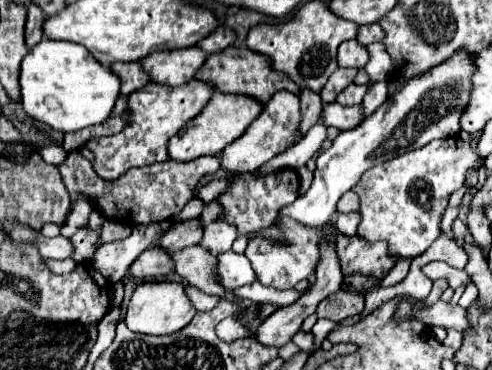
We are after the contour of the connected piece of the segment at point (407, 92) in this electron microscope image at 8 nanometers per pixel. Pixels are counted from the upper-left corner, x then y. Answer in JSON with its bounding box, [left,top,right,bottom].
[278,52,472,226]

